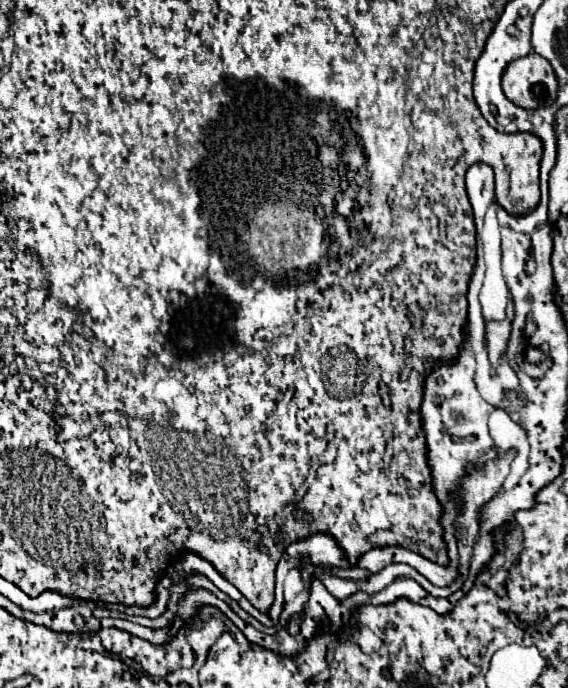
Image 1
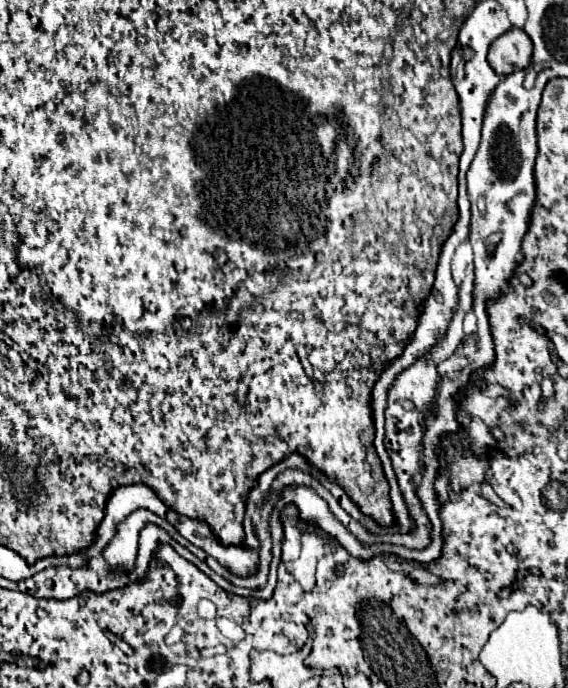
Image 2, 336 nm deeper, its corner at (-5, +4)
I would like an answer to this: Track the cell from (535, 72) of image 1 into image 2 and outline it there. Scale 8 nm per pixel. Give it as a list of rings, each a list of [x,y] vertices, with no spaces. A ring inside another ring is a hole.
[[[511,27],[509,33],[503,33],[497,37],[497,41],[493,41],[487,53],[487,61],[497,75],[509,75],[529,65],[531,51],[533,43],[529,41],[529,35],[519,27]]]

